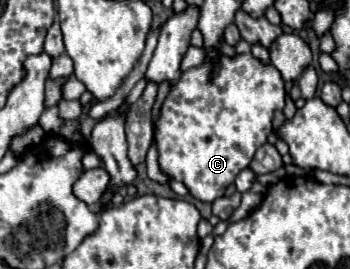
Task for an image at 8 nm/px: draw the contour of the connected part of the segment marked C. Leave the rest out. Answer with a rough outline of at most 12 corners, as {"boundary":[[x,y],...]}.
{"boundary":[[250,52],[204,58],[160,106],[162,172],[214,202],[284,110]]}

